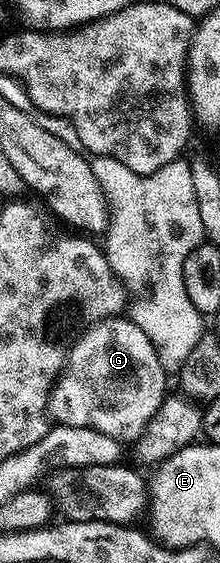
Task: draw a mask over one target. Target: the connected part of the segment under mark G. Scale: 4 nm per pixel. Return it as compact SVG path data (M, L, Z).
M114 318L94 324L70 352L69 363L54 385L49 407L60 424L99 430L122 442L136 442L164 402L167 373L151 346L151 338L132 318Z

